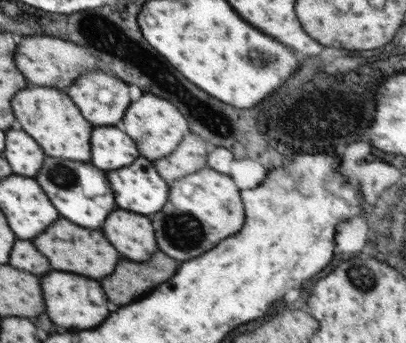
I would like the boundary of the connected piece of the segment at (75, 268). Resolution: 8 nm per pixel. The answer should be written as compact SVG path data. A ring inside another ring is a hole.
M60 219L60 223L56 223L56 227L48 227L48 231L44 231L44 235L40 235L40 239L34 239L34 245L44 257L48 257L48 261L54 269L88 275L92 279L110 275L118 263L118 253L104 239L102 231L78 227L68 219Z

